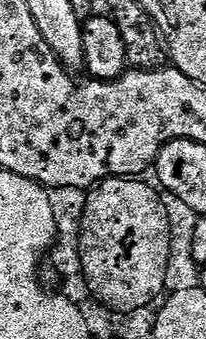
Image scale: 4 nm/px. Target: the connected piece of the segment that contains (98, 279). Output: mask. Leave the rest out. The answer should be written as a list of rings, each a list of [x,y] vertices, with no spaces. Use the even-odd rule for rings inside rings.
[[[139,177],[105,179],[88,194],[79,239],[81,265],[91,295],[107,309],[116,313],[139,311],[164,294],[171,244],[167,207],[160,192],[143,184]]]

